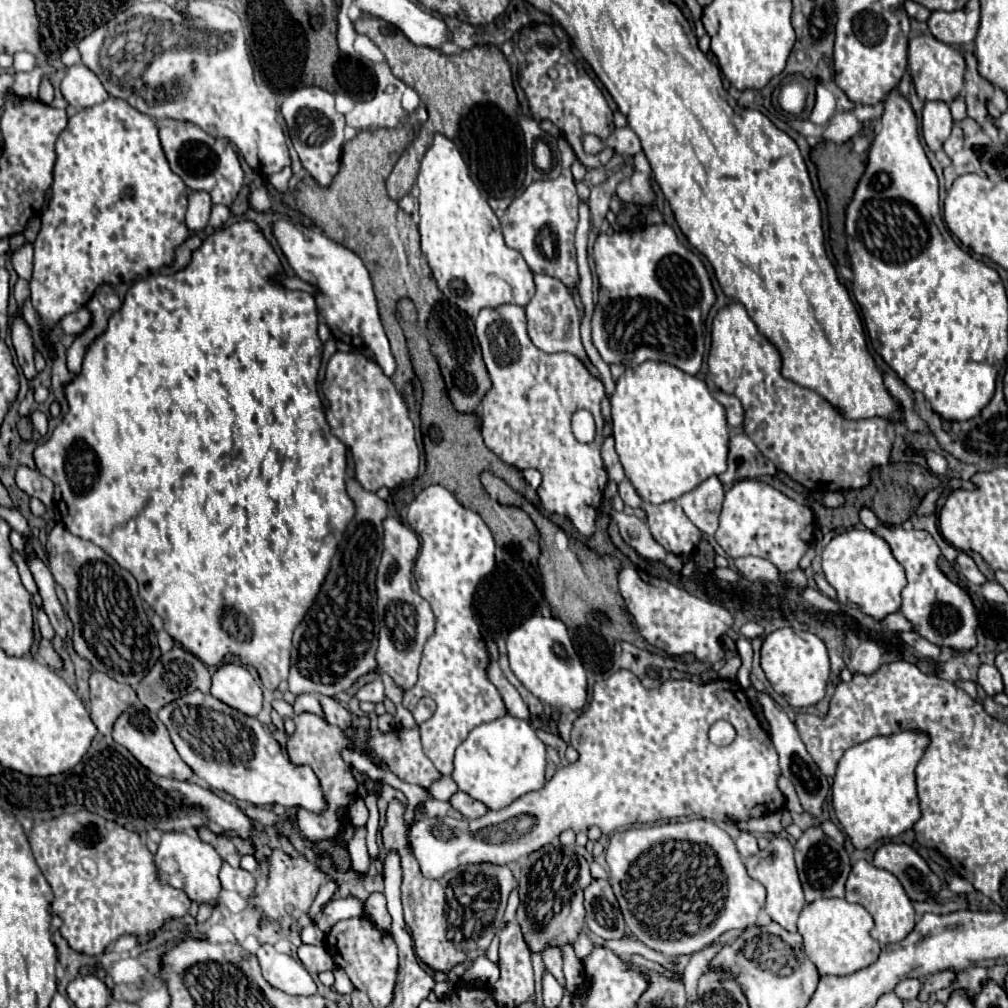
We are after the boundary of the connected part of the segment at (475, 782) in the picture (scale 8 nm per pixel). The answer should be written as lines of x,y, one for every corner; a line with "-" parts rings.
503,715
495,721
481,723
457,747
453,761
453,781
459,791
481,801
489,809
505,809
529,791
545,783
545,745
525,719

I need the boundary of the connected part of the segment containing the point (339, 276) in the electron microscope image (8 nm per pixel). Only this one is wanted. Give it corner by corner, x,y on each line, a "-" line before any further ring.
275,221
273,233
297,277
301,277
307,283
315,283
319,287
319,295
315,295
317,307
327,327
331,329
333,337
347,343
353,349
361,347
371,349
377,365
383,369
385,375
391,377
395,371
395,359
391,355
389,341
377,313
377,301
374,289
371,287
369,271
359,259
359,255
355,255
341,243
335,243
333,239
315,233
313,229
303,227
301,223

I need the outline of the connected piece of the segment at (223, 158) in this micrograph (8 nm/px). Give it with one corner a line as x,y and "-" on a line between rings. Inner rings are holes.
161,119
159,135
171,169
187,183
189,189
207,191
213,203
223,203
223,205
233,203
233,199
237,197
239,189
245,183
245,173
241,169
237,151
231,147
227,139
213,137
193,123
175,121
175,119

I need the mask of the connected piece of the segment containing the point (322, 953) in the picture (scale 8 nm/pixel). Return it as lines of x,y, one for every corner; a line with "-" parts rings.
301,945
299,947
299,959
305,965
305,969
315,975
321,971
333,971
335,963
331,955
325,951
325,947
315,947
315,945

